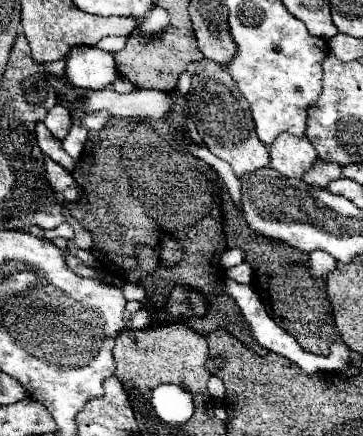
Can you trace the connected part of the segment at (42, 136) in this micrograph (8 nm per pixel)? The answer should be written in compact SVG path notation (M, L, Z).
M39 122L39 124L35 126L35 136L37 136L37 144L39 144L39 148L43 150L45 156L49 156L51 160L63 164L69 172L75 168L77 162L75 162L69 154L65 154L65 150L61 148L61 142L51 136L51 132L45 128L43 122Z

